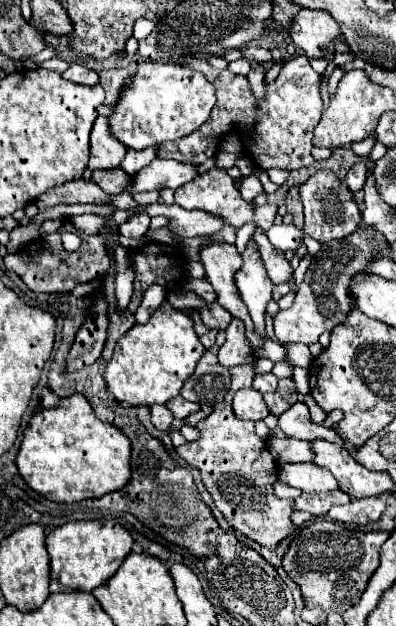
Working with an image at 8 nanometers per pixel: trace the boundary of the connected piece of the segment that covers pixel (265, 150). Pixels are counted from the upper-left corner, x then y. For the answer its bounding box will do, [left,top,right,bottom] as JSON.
[157,56,323,170]

